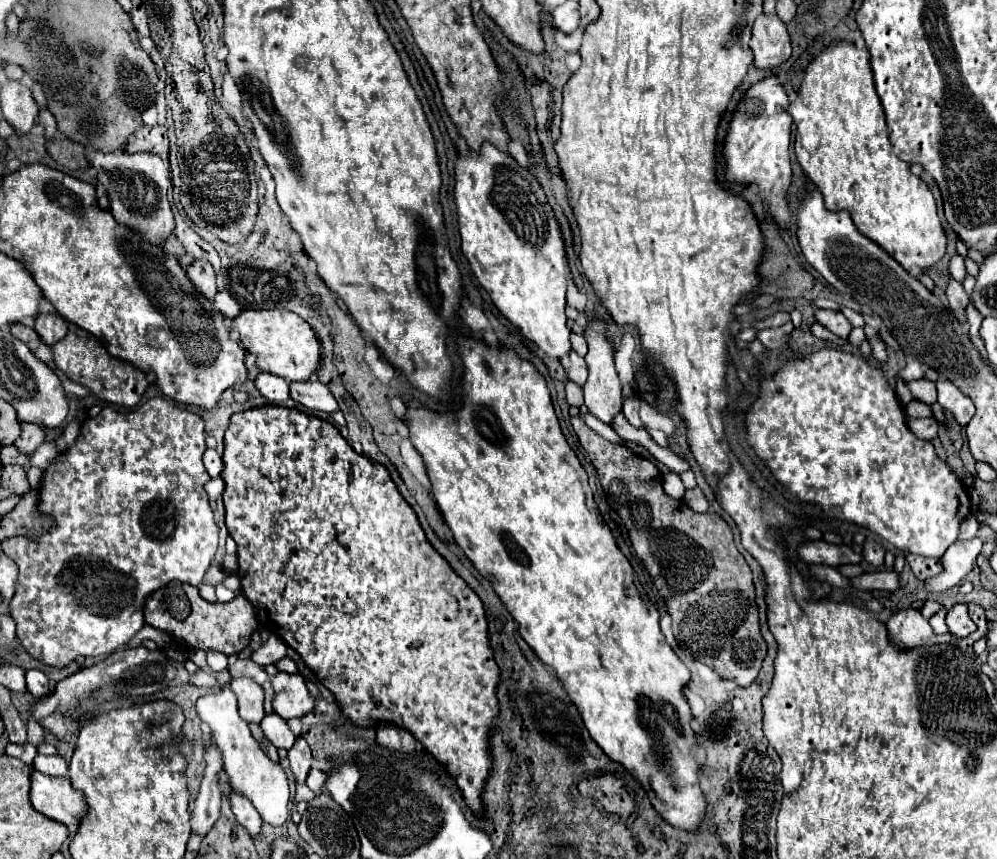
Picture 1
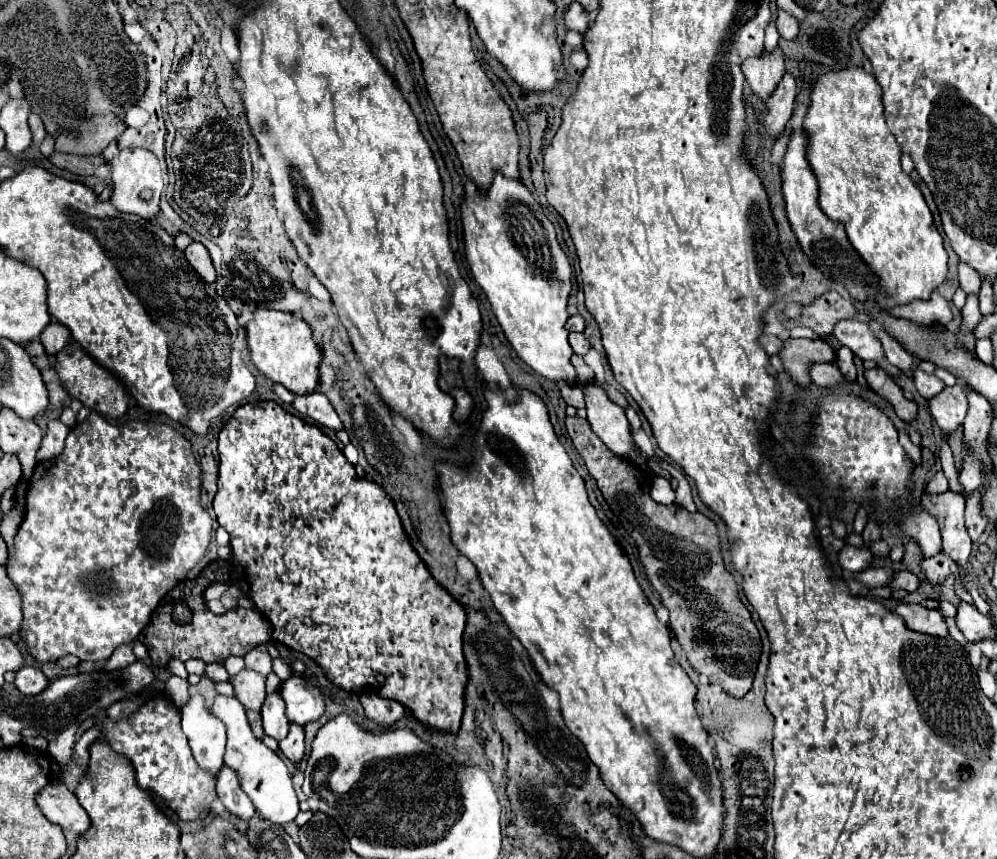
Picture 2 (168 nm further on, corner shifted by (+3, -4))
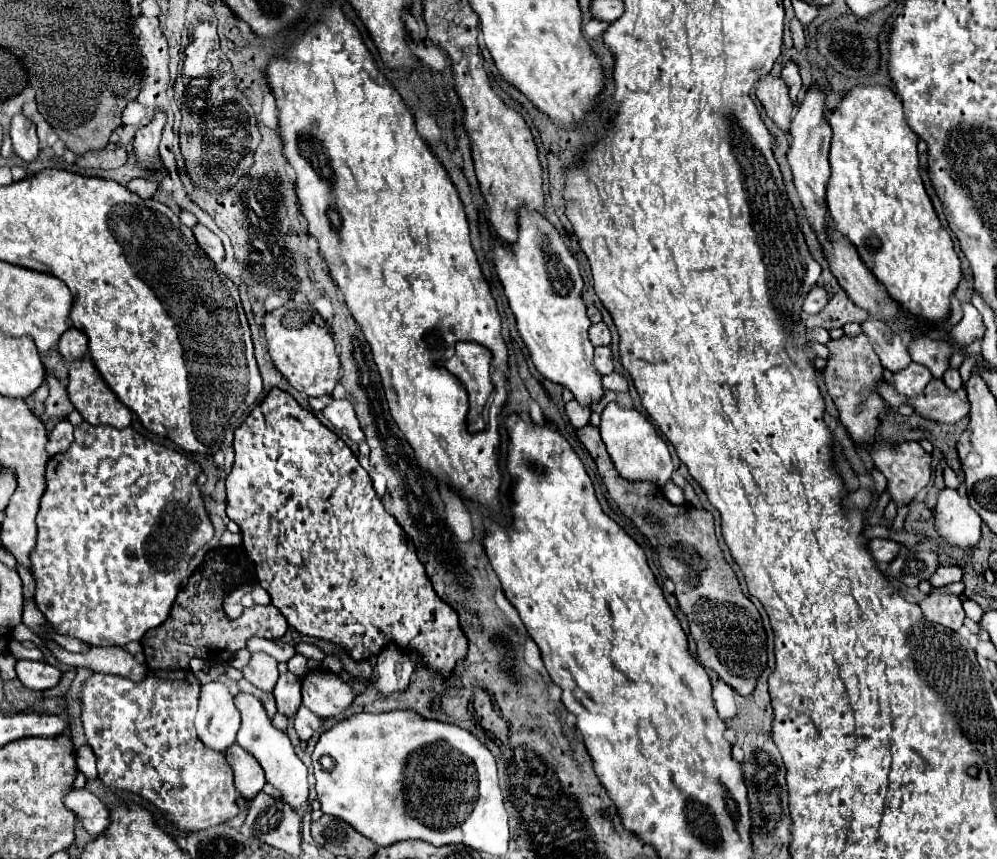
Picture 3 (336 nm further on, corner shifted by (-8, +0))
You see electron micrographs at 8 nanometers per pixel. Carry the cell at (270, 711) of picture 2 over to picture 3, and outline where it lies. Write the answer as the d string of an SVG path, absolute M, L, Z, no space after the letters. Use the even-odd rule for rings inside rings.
M291 671L281 673L273 695L277 699L277 709L287 717L293 715L301 705L301 679Z

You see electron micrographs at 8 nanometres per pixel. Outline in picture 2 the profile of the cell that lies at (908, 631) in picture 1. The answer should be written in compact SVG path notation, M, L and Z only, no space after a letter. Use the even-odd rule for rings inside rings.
M902 603L894 609L898 617L904 619L906 627L910 631L920 631L936 637L946 637L948 627L944 623L944 617L936 609L926 609L922 605L912 605L912 603Z

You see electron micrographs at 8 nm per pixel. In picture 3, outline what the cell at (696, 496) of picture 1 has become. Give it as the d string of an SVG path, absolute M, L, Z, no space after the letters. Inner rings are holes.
M609 403L601 413L601 437L607 445L607 453L627 481L647 481L663 487L673 473L673 462L665 441L655 433L655 427L633 409L619 409L615 403Z

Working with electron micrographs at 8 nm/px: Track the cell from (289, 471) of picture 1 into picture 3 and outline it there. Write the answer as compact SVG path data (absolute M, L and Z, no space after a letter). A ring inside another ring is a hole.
M271 389L267 393L267 397L251 411L251 415L245 419L245 423L235 431L233 447L235 447L235 463L233 463L233 469L231 469L231 473L225 481L226 514L241 529L242 545L246 554L255 561L259 585L271 595L271 603L283 613L283 617L287 619L287 623L291 627L295 627L303 635L317 637L317 639L327 639L327 641L333 641L333 643L345 647L347 653L355 661L379 655L381 649L389 641L395 641L399 647L403 647L411 653L417 653L431 669L437 669L437 671L451 671L455 667L455 661L465 657L467 639L465 639L465 633L459 627L457 613L435 595L435 591L431 587L431 581L425 575L425 567L417 559L415 545L409 543L409 539L405 537L399 523L385 511L381 499L377 497L377 493L371 485L371 479L369 479L367 471L359 465L357 457L343 443L343 439L339 439L333 431L329 431L311 411L303 409L287 391Z

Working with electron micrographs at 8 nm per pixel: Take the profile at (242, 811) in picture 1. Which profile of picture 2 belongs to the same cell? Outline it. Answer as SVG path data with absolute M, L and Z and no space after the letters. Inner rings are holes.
M226 765L222 767L222 771L218 773L218 779L216 779L216 795L224 803L224 807L238 819L248 821L256 813L248 795L240 789L236 773Z

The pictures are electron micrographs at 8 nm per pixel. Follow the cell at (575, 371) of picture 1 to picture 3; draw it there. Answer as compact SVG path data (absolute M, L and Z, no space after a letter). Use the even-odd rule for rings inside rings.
M609 345L595 347L595 367L601 375L613 373L613 351Z

